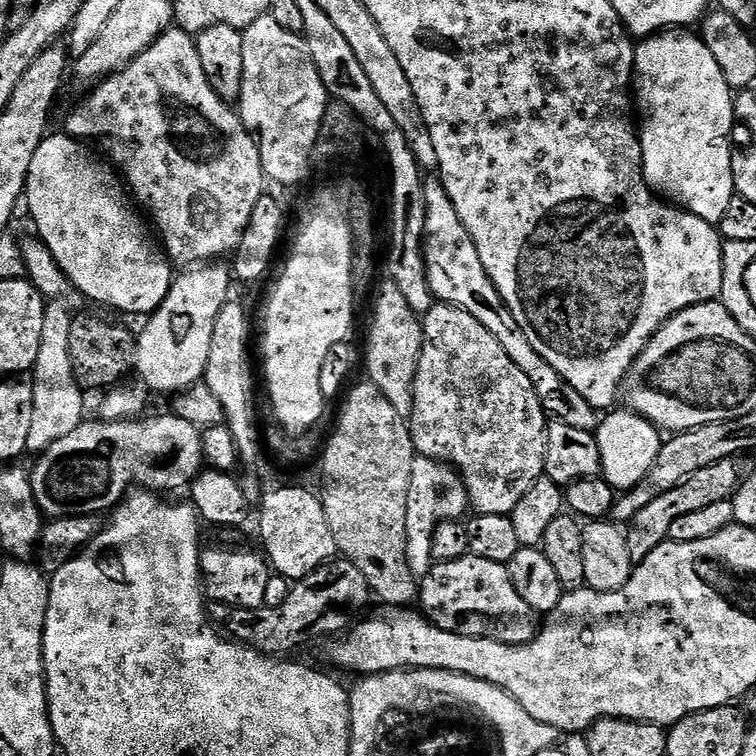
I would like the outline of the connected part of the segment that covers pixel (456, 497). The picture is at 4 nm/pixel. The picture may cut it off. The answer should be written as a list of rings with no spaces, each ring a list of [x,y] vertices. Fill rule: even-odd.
[[[417,455],[414,466],[410,466],[410,490],[406,498],[406,558],[413,574],[424,577],[434,563],[432,539],[436,527],[443,520],[460,520],[469,508],[468,487],[459,472],[441,460]]]

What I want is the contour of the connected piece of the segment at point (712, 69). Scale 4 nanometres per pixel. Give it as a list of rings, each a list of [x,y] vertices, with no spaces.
[[[664,30],[641,39],[636,44],[634,69],[634,104],[638,109],[638,131],[642,146],[644,181],[657,196],[713,226],[719,225],[726,206],[736,191],[732,177],[732,124],[734,125],[734,93],[726,86],[714,54],[688,30]]]

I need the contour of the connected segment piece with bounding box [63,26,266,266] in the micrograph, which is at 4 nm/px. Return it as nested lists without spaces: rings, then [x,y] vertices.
[[[179,26],[169,28],[163,36],[158,37],[146,51],[138,54],[125,68],[121,68],[108,79],[99,81],[89,92],[92,93],[89,94],[88,100],[82,101],[65,118],[63,131],[78,141],[93,140],[94,143],[100,144],[99,151],[107,157],[112,167],[122,177],[123,183],[134,197],[135,203],[150,217],[151,223],[158,233],[159,243],[167,252],[168,259],[172,261],[173,265],[203,266],[224,258],[220,256],[231,257],[235,253],[236,247],[242,242],[242,234],[250,222],[250,214],[254,214],[254,206],[258,206],[258,198],[266,195],[266,188],[264,188],[266,177],[259,156],[257,137],[251,134],[247,126],[243,124],[239,111],[229,101],[223,100],[214,90],[214,86],[210,86],[210,82],[206,78],[206,70],[202,70],[202,58],[198,58],[193,33],[186,32]]]

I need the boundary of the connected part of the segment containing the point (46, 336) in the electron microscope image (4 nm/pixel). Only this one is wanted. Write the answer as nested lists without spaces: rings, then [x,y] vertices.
[[[52,302],[45,307],[42,318],[42,346],[38,346],[38,358],[34,369],[34,423],[30,426],[28,452],[39,454],[51,444],[70,434],[85,419],[84,396],[74,378],[70,362],[70,326],[73,313],[68,312],[69,305],[64,302]]]

